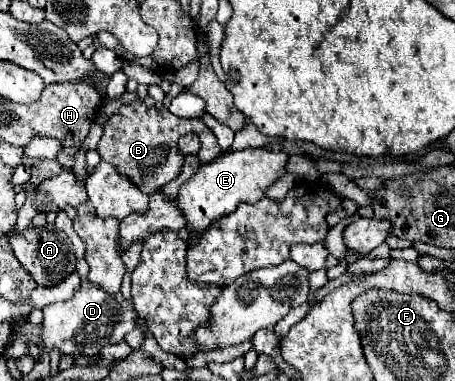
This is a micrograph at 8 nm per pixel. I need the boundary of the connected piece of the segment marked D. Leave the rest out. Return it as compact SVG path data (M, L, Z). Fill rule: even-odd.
M83 280L81 290L69 302L55 302L43 308L43 350L59 350L65 356L95 356L107 344L121 342L135 328L135 308L121 294L107 294L99 286Z

